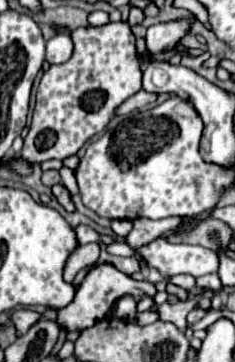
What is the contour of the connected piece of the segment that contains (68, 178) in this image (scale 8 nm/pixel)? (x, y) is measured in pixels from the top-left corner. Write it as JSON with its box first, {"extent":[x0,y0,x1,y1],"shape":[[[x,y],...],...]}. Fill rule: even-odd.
{"extent":[60,166,79,196],"shape":[[[65,166],[60,170],[61,183],[67,188],[71,196],[74,196],[79,193],[79,188],[77,185],[75,172]]]}

